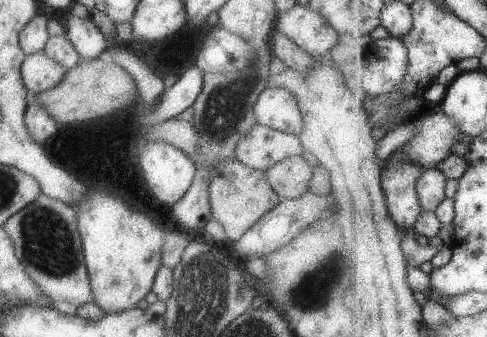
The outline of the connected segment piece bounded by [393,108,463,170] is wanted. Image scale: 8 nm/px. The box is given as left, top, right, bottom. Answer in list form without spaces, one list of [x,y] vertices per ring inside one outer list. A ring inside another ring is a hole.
[[[440,108],[425,118],[414,117],[414,120],[418,134],[393,155],[399,155],[423,170],[437,169],[442,160],[453,155],[452,146],[459,141],[459,135],[463,132],[454,118],[447,116]]]

